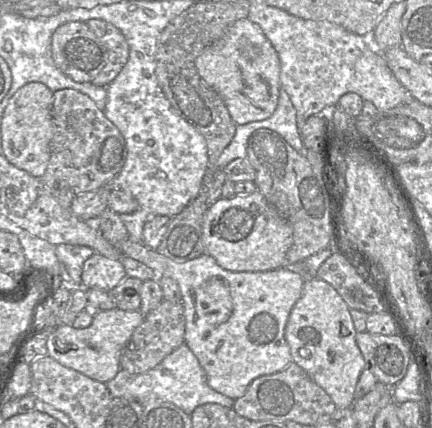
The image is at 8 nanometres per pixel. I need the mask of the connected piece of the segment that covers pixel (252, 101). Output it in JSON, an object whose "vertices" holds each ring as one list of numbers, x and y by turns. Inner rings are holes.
{"vertices":[[248,18,237,20,224,35,207,47,195,60,201,78,223,99,237,125,269,118,277,108,280,60,259,25]]}

